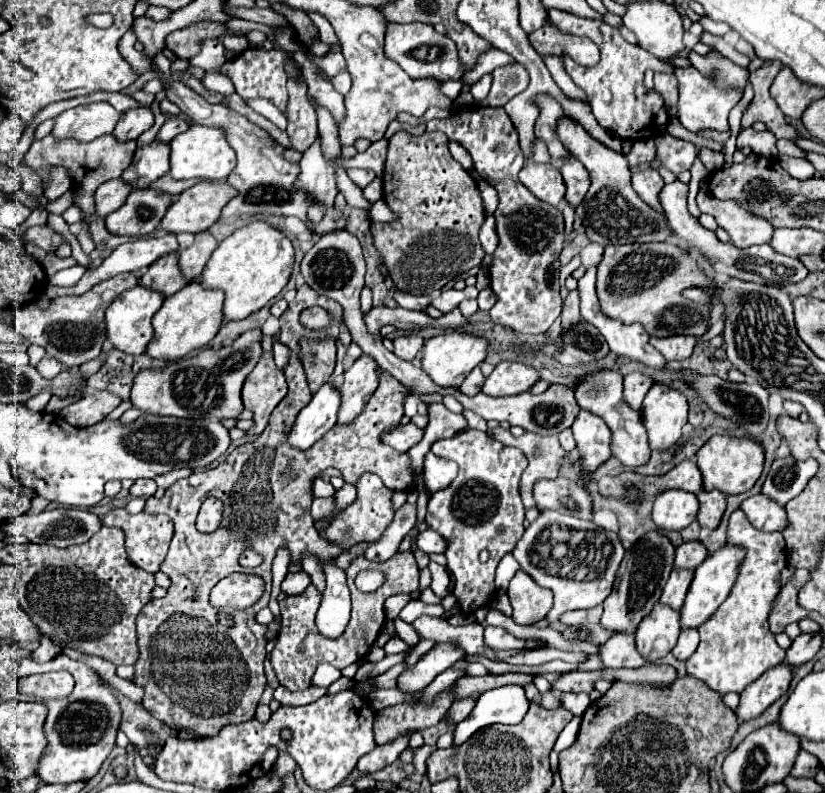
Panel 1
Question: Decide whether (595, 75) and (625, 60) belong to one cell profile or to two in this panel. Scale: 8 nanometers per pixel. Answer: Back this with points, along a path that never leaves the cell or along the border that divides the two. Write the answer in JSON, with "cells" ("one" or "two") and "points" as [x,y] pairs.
{"cells":"one","points":[[609,61]]}

